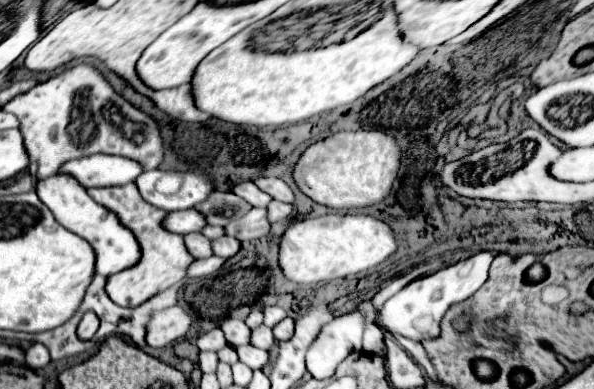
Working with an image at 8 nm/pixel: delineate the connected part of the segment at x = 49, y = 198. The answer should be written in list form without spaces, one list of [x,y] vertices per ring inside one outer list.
[[[51,176],[47,180],[37,182],[35,192],[63,228],[77,232],[77,236],[81,236],[91,244],[91,248],[95,250],[95,274],[99,272],[103,276],[111,276],[137,264],[139,248],[137,240],[133,240],[133,234],[127,228],[121,228],[121,224],[117,224],[117,218],[109,210],[101,208],[85,192],[85,188],[79,188],[75,180],[69,180],[69,176]]]

